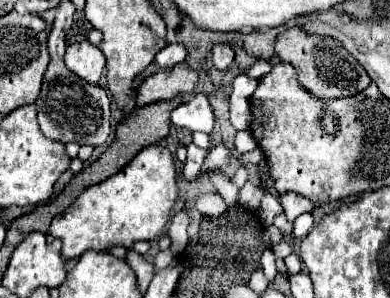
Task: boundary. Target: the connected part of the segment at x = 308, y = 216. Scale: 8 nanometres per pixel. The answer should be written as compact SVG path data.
M302 213L300 217L296 217L296 221L294 221L294 237L304 237L304 235L308 235L308 231L312 229L312 223L314 223L314 217L312 217L312 213Z

